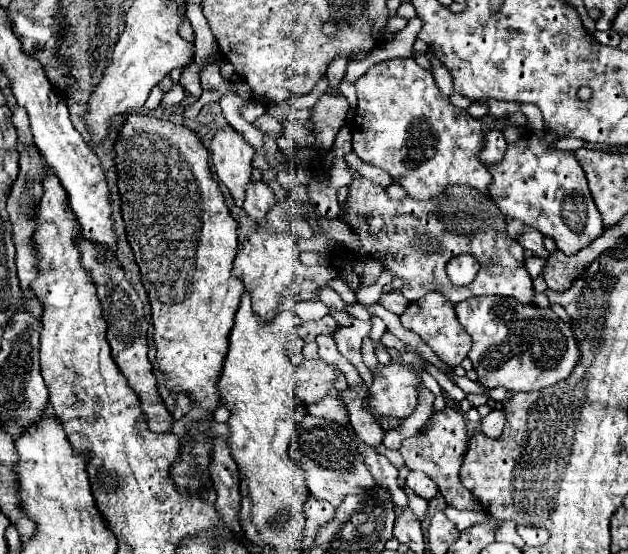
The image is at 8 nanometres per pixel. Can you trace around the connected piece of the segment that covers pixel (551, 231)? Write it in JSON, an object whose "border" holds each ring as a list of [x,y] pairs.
{"border":[[[526,130],[520,140],[508,144],[504,158],[498,164],[488,166],[494,178],[490,194],[494,194],[494,202],[498,202],[498,208],[506,218],[516,218],[534,226],[544,236],[554,238],[560,252],[574,256],[594,242],[604,230],[600,212],[588,190],[584,170],[572,152],[552,146],[558,138],[560,136],[550,134],[550,130],[544,130],[542,138]]]}

